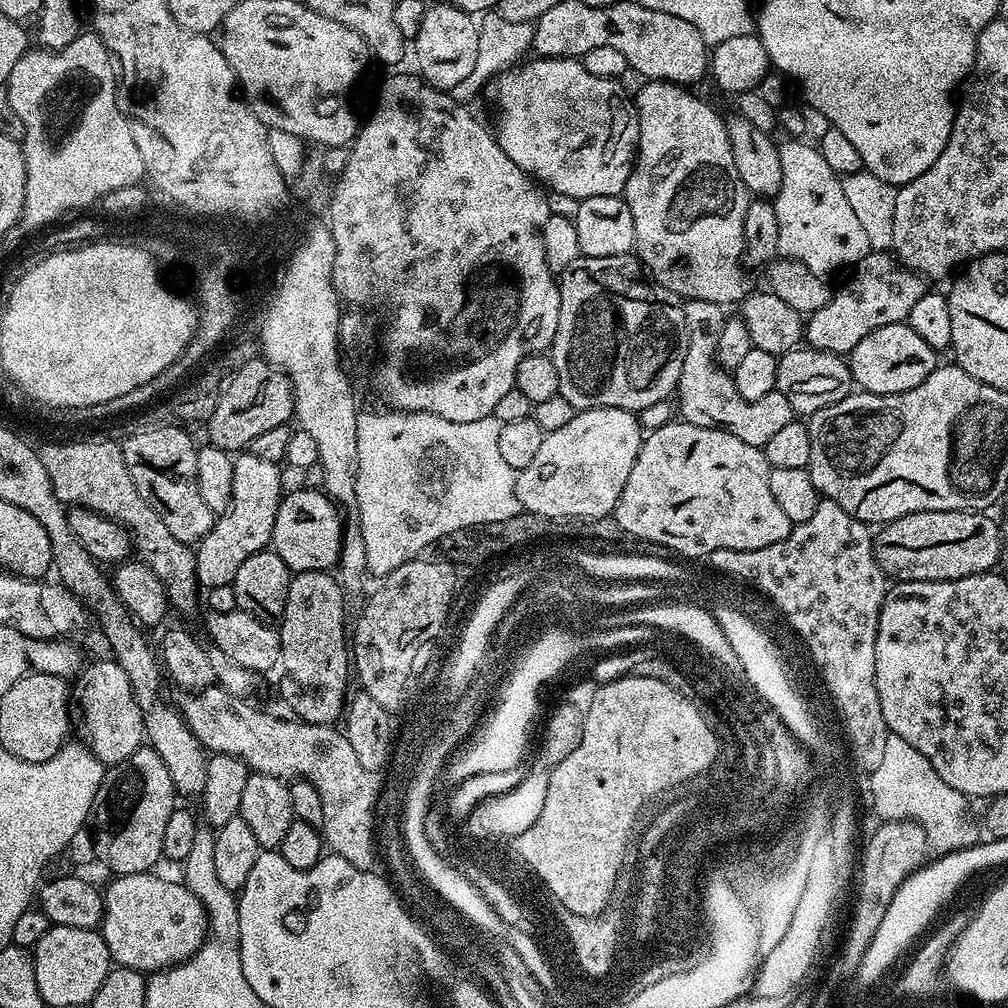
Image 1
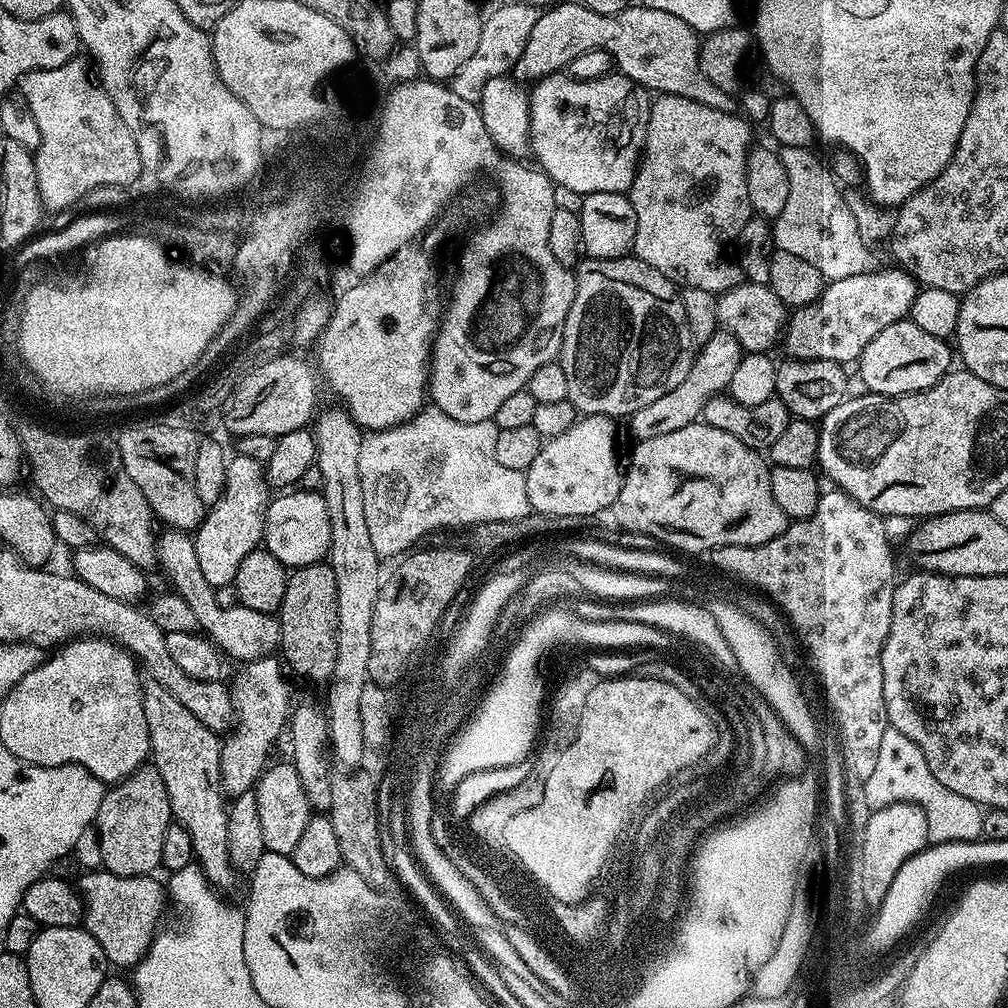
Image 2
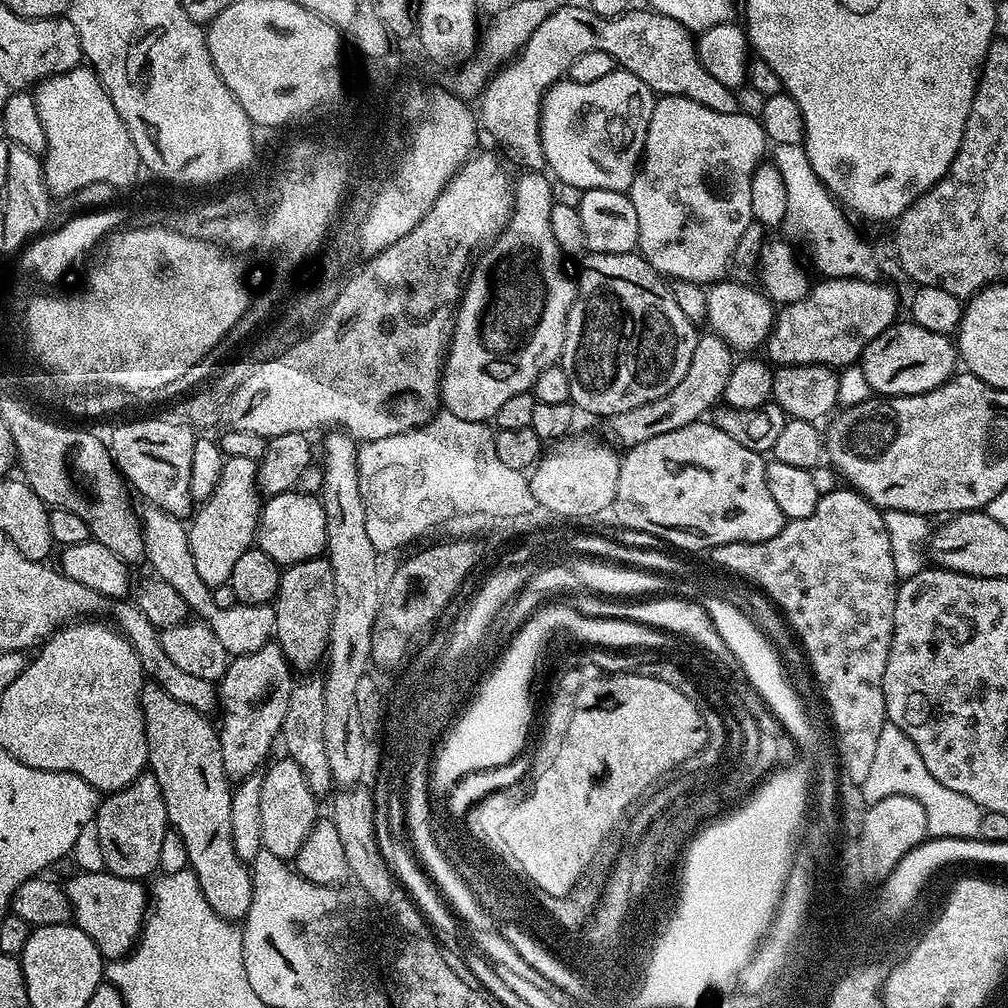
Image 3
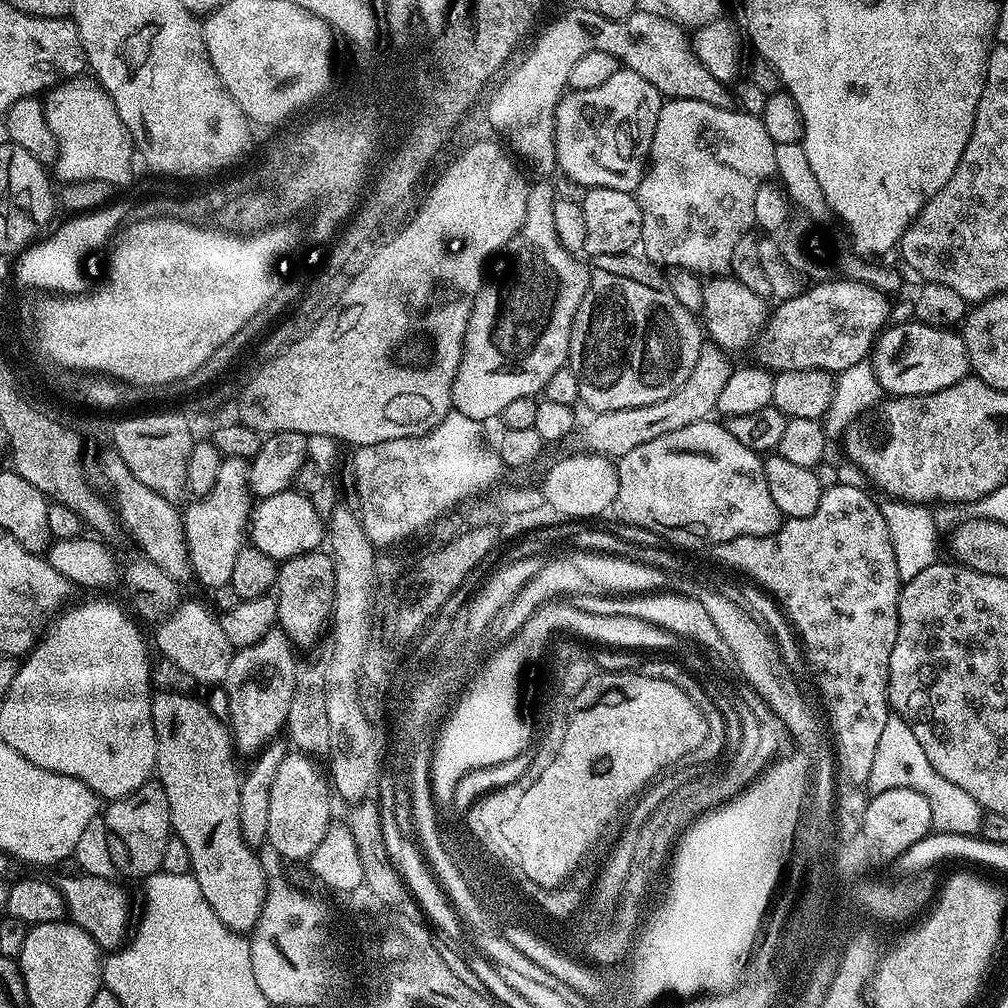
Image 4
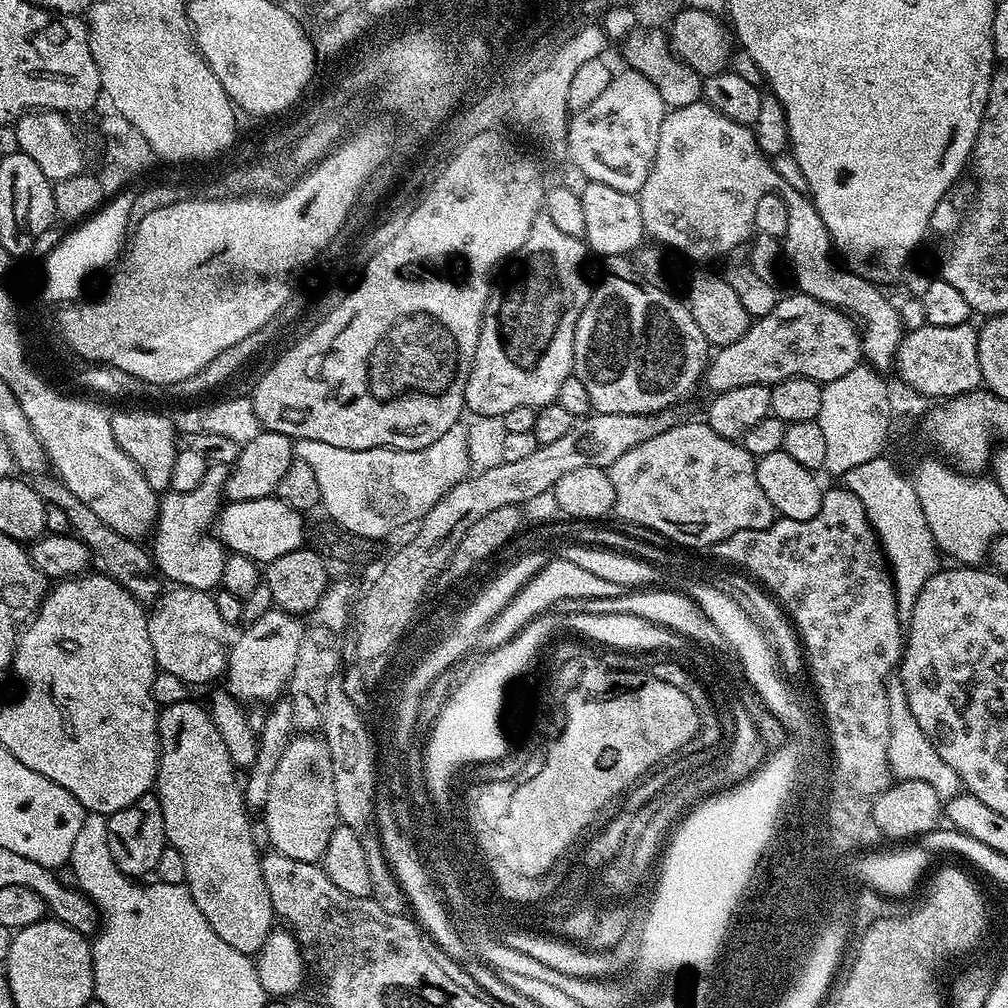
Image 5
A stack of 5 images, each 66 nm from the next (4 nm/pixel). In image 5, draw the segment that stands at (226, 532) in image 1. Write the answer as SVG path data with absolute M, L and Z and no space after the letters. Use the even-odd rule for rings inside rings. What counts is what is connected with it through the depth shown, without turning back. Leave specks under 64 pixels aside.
M209 463L206 470L206 478L198 482L198 486L189 492L165 491L159 497L160 515L156 518L154 535L151 537L150 551L153 560L156 561L156 570L165 581L173 580L171 583L176 586L212 592L221 587L220 579L222 570L226 566L226 549L215 535L203 536L208 527L213 527L214 521L220 515L220 509L225 503L225 488L229 478L230 468L227 464Z

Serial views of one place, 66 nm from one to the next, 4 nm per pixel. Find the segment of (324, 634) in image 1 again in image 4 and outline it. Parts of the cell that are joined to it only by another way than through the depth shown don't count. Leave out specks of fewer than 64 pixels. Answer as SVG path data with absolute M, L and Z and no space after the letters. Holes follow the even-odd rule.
M324 550L298 554L277 567L274 589L278 602L276 618L279 627L287 632L293 645L314 643L316 635L331 621L335 585L336 561Z

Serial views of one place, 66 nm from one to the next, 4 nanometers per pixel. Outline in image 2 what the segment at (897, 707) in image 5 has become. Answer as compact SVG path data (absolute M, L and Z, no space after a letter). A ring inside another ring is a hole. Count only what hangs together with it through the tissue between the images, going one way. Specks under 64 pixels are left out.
M889 726L886 734L882 734L878 766L874 766L874 774L865 779L864 788L865 798L873 809L891 804L917 804L928 819L929 841L970 844L985 835L986 816L983 816L985 813L981 805L970 802L970 798L962 798L962 794L954 794L954 790L946 790L946 786L942 786L942 782L930 774L930 766L926 766L922 750L918 750L918 746L914 746L906 734L894 727Z

